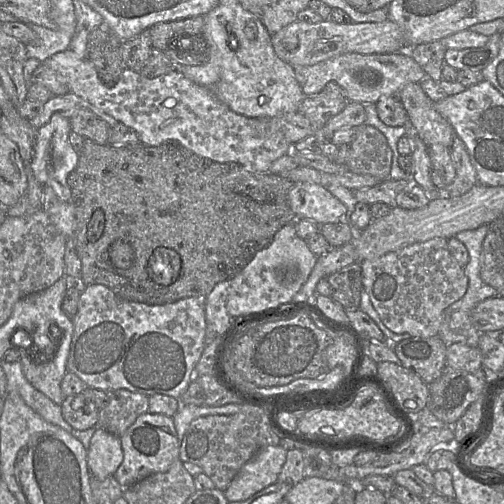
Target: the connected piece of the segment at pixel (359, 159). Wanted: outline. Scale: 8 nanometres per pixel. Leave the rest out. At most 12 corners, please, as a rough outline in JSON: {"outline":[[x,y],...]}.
{"outline":[[359,126],[348,171],[389,179],[393,154],[381,131]]}

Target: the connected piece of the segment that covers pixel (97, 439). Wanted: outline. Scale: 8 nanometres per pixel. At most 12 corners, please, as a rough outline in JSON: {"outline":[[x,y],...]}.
{"outline":[[98,428],[87,449],[92,477],[113,476],[123,461],[120,436]]}

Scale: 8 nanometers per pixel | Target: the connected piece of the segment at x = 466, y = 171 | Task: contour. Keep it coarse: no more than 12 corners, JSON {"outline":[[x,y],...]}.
{"outline":[[456,135],[456,176],[445,195],[458,197],[478,181],[466,146]]}

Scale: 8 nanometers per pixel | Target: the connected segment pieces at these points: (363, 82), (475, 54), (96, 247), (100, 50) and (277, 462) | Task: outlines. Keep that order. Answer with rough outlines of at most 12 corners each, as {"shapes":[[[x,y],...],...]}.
{"shapes":[[[347,53],[294,67],[306,96],[349,102],[397,96],[425,71],[410,53]],[[501,33],[483,47],[447,49],[445,63],[482,71],[498,55]],[[84,139],[87,286],[205,299],[297,220],[294,183],[173,139]],[[107,31],[87,58],[100,80],[114,86],[127,67],[122,43]],[[266,446],[234,476],[224,495],[244,501],[278,481],[287,450]]]}

